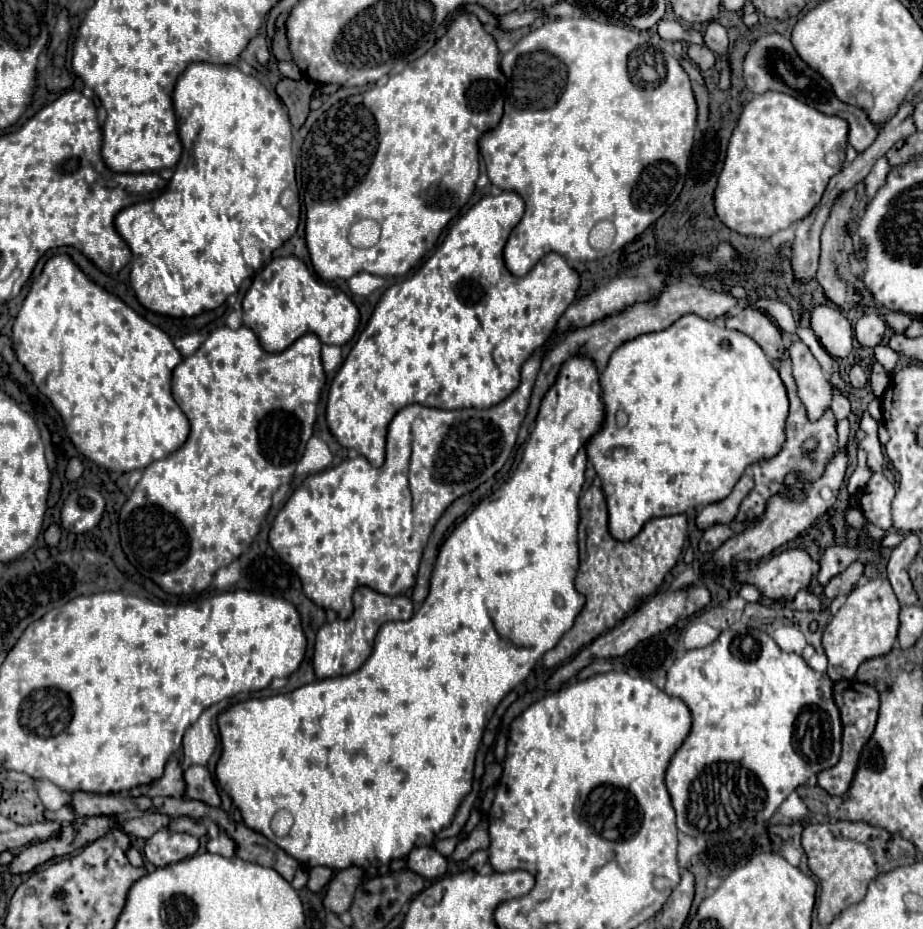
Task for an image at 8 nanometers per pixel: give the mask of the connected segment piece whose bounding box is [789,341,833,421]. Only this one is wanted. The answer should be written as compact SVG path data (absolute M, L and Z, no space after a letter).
M793 341L789 345L789 355L793 361L793 377L797 381L799 397L807 409L807 419L817 421L831 407L833 391L829 377L803 341Z

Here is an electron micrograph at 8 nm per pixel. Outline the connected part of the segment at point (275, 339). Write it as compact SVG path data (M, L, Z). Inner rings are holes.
M277 257L255 275L243 299L243 325L259 337L265 351L281 353L305 333L315 333L327 345L345 345L357 331L359 311L343 291L311 275L301 259Z

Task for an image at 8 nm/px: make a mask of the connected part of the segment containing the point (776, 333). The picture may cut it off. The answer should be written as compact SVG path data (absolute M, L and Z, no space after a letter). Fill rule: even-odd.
M743 307L735 315L729 315L725 327L749 335L769 359L781 359L785 353L781 329L765 311L757 307Z

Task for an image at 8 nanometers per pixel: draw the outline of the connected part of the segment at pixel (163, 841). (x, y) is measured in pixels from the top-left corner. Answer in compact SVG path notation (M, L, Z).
M161 829L145 841L143 853L153 865L165 867L169 863L195 855L197 849L199 849L197 837L193 837L189 833L177 833L171 829Z

